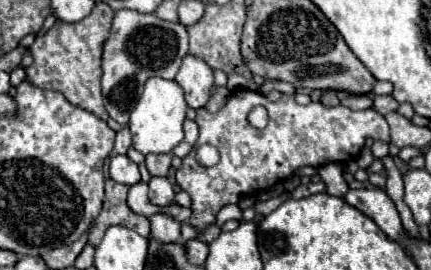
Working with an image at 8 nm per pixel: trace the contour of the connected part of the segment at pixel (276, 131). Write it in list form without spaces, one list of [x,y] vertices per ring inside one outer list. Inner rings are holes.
[[[235,90],[229,96],[227,104],[215,114],[207,112],[205,108],[201,108],[197,112],[195,122],[199,126],[199,138],[197,138],[195,146],[199,148],[201,144],[209,144],[211,142],[221,152],[221,160],[219,160],[217,166],[203,168],[195,160],[195,150],[191,150],[183,158],[183,166],[177,170],[177,184],[181,186],[181,190],[185,190],[191,196],[191,210],[193,210],[191,224],[197,230],[205,230],[209,224],[213,224],[215,222],[215,214],[223,206],[237,204],[241,196],[269,190],[273,184],[283,182],[285,178],[289,178],[301,166],[315,166],[317,168],[317,166],[323,166],[323,162],[351,162],[351,160],[357,158],[357,154],[365,146],[367,138],[389,142],[389,124],[373,108],[355,112],[355,110],[349,110],[345,106],[323,106],[321,102],[309,102],[307,106],[301,106],[289,94],[283,94],[277,102],[269,102],[261,92],[253,92],[253,90]],[[255,106],[265,106],[267,112],[269,112],[269,124],[267,124],[265,130],[253,128],[249,124],[249,120],[247,120],[249,112]]]

